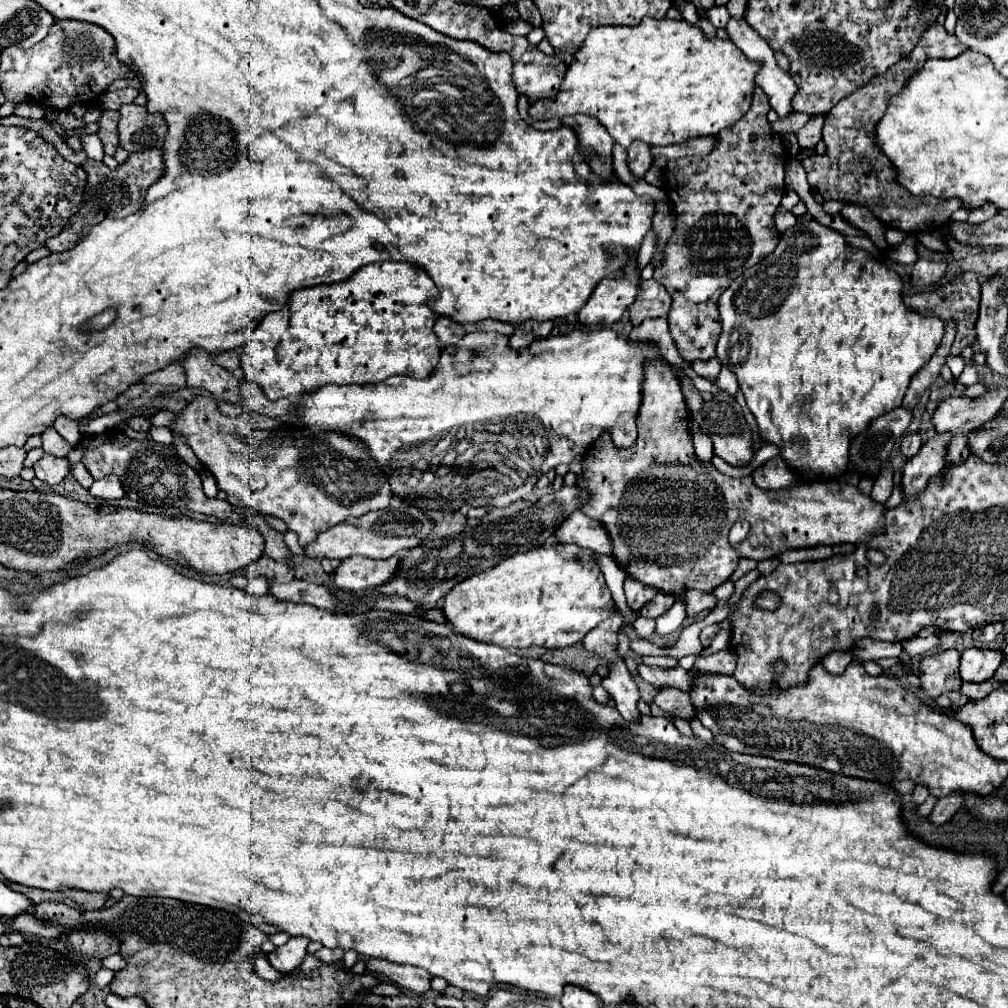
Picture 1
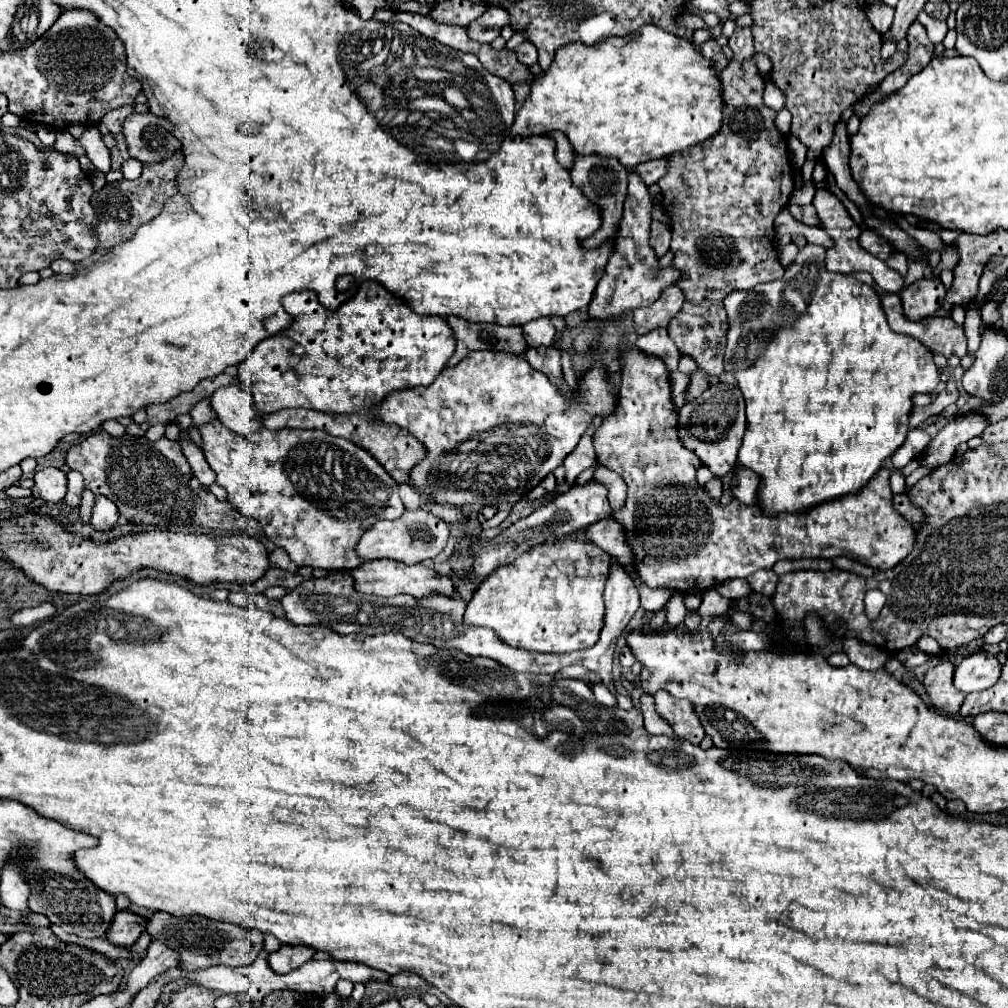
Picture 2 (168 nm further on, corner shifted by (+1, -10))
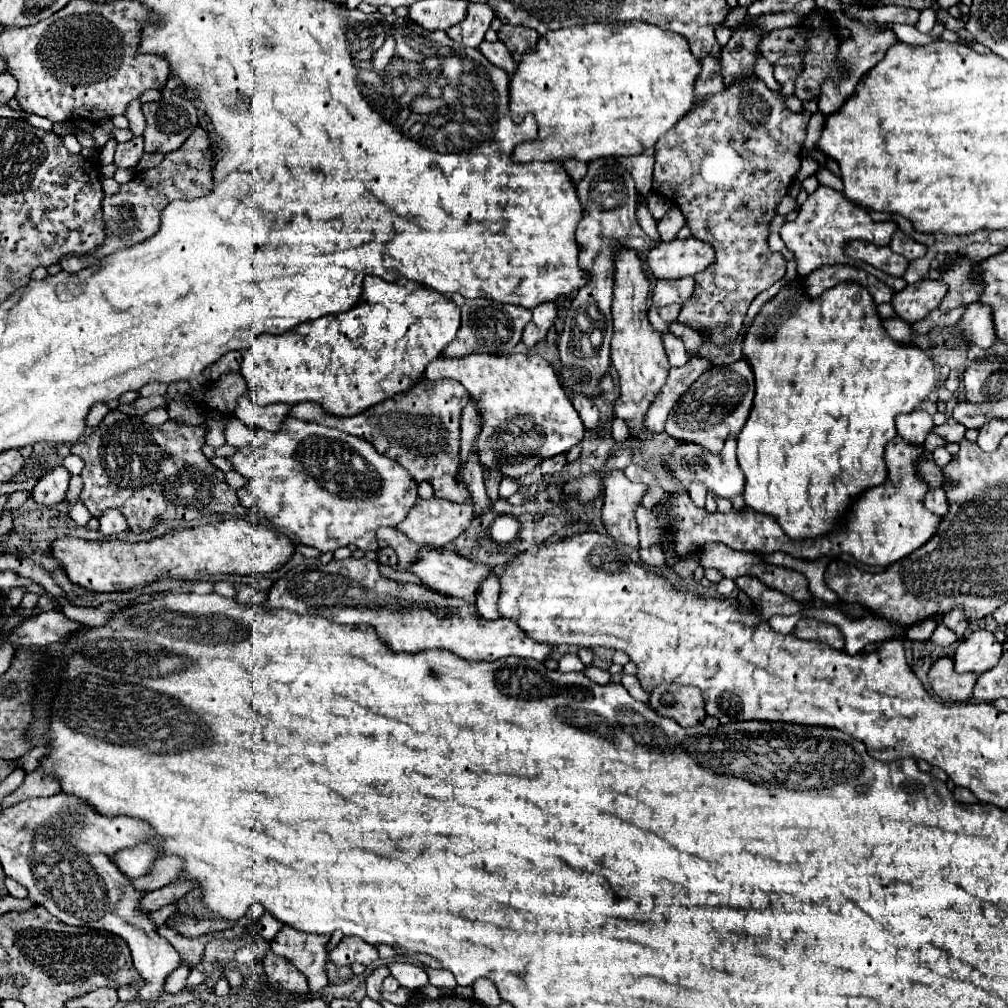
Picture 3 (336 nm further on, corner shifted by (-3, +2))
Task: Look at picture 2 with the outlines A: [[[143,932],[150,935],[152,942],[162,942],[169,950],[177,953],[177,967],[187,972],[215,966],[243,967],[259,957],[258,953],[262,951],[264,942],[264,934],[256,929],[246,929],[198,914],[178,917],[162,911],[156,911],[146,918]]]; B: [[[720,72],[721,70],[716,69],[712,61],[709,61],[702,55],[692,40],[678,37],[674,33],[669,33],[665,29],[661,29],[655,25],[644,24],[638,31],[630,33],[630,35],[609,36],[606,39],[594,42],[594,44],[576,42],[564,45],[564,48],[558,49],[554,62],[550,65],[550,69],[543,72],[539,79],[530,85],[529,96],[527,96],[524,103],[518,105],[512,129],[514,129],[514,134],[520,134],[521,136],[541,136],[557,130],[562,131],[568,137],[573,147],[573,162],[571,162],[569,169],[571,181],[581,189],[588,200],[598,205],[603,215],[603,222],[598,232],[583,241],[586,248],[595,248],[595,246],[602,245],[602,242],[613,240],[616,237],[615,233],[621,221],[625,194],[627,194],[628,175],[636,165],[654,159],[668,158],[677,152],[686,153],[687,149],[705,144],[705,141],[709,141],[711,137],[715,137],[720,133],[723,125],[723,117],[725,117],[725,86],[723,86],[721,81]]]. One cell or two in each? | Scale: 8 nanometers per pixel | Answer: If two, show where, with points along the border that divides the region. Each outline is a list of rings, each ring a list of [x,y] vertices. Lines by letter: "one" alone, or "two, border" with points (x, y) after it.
A: one
B: two, border (573, 152), (580, 152), (582, 154), (593, 152), (601, 156), (614, 156), (630, 170)

